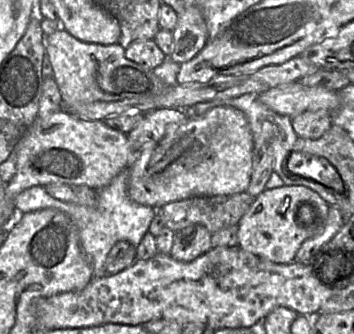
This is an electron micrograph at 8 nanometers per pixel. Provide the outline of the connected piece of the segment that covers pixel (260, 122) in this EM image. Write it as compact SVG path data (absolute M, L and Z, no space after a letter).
M255 93L243 94L236 98L215 99L208 102L200 102L185 111L193 116L200 116L210 109L219 106L233 107L245 114L253 136L254 146L261 146L262 144L269 142L269 153L273 156L273 171L278 174L286 186L307 187L318 193L329 205L337 204L336 196L329 192L324 185L303 177L297 177L294 173L291 174L291 172L287 169L289 154L298 139L298 136L292 127L292 118L280 115L266 107L259 101L258 94Z

